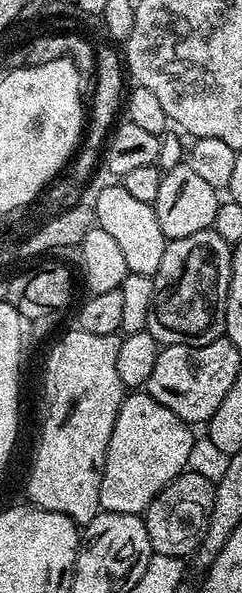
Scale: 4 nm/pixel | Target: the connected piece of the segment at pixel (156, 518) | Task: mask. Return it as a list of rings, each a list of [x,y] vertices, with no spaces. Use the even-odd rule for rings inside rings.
[[[189,470],[166,485],[166,489],[162,489],[158,497],[154,497],[154,501],[142,515],[153,552],[157,555],[191,556],[204,540],[210,513],[214,509],[215,492],[215,483],[206,477],[198,477],[198,473]]]

